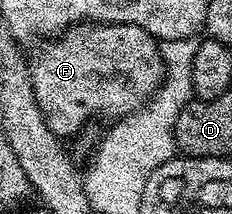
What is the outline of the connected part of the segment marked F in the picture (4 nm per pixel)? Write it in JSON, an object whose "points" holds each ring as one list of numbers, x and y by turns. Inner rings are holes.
{"points":[[77,24,69,26,49,42,52,43,37,52,36,59,31,59,32,87,38,100,38,108,50,132,54,132,61,140,67,140,71,134,78,133,87,122,92,122,95,118,119,120,127,114,136,113,151,100,164,79,160,42,150,32,134,24]]}

